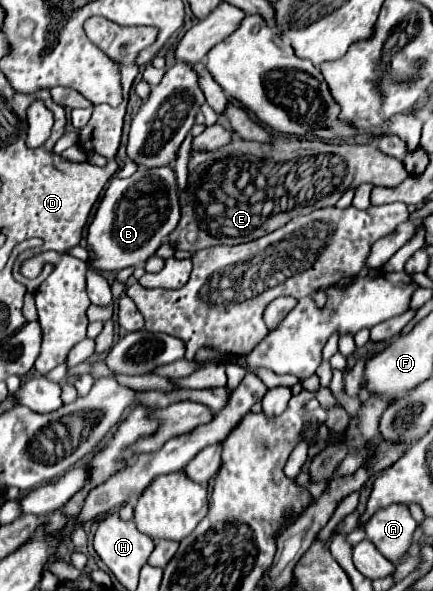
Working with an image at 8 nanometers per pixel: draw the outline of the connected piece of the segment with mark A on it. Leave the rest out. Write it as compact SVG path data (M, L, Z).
M392 504L378 510L370 522L362 528L368 534L368 540L394 564L398 564L414 544L416 520L410 516L408 508L402 504Z

